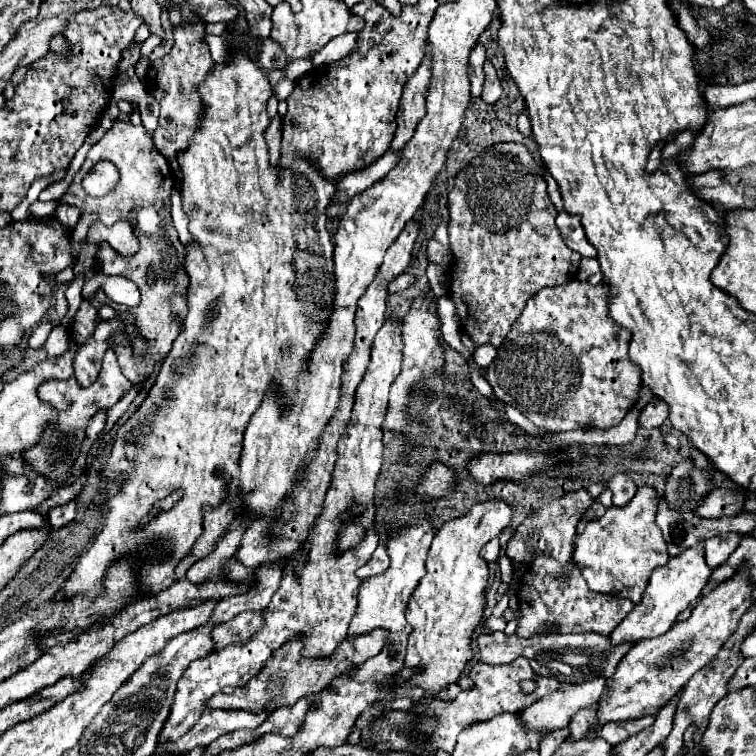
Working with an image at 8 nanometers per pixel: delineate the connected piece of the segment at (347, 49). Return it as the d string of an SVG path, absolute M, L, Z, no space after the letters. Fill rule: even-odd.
M346 34L346 36L340 36L340 40L330 40L330 44L326 44L324 52L316 54L312 58L312 64L318 68L318 66L326 66L326 64L332 64L340 58L344 58L346 54L350 54L352 50L356 48L356 34Z

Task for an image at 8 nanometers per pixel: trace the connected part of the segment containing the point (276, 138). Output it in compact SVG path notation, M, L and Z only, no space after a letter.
M276 116L270 124L270 128L266 130L266 142L268 142L268 148L270 148L270 162L276 164L280 158L282 140L282 118Z

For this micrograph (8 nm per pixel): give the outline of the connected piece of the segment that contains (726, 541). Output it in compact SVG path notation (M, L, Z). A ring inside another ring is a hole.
M734 532L720 534L720 536L706 540L704 542L704 558L706 558L708 568L716 570L720 564L724 564L728 560L728 556L738 548L738 544L740 544L740 536Z

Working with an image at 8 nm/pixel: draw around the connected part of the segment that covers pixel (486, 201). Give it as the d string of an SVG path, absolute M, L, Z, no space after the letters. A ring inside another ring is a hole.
M494 144L480 156L472 158L470 164L458 172L454 190L448 194L448 208L452 216L450 246L454 256L454 264L448 268L448 288L450 298L456 304L456 316L462 332L472 338L476 348L482 344L492 344L498 348L512 324L518 320L526 300L534 296L534 292L568 282L578 272L580 256L564 244L564 238L556 226L558 212L548 198L544 172L546 168L534 160L532 152L524 144ZM494 174L504 174L498 178L496 186Z

